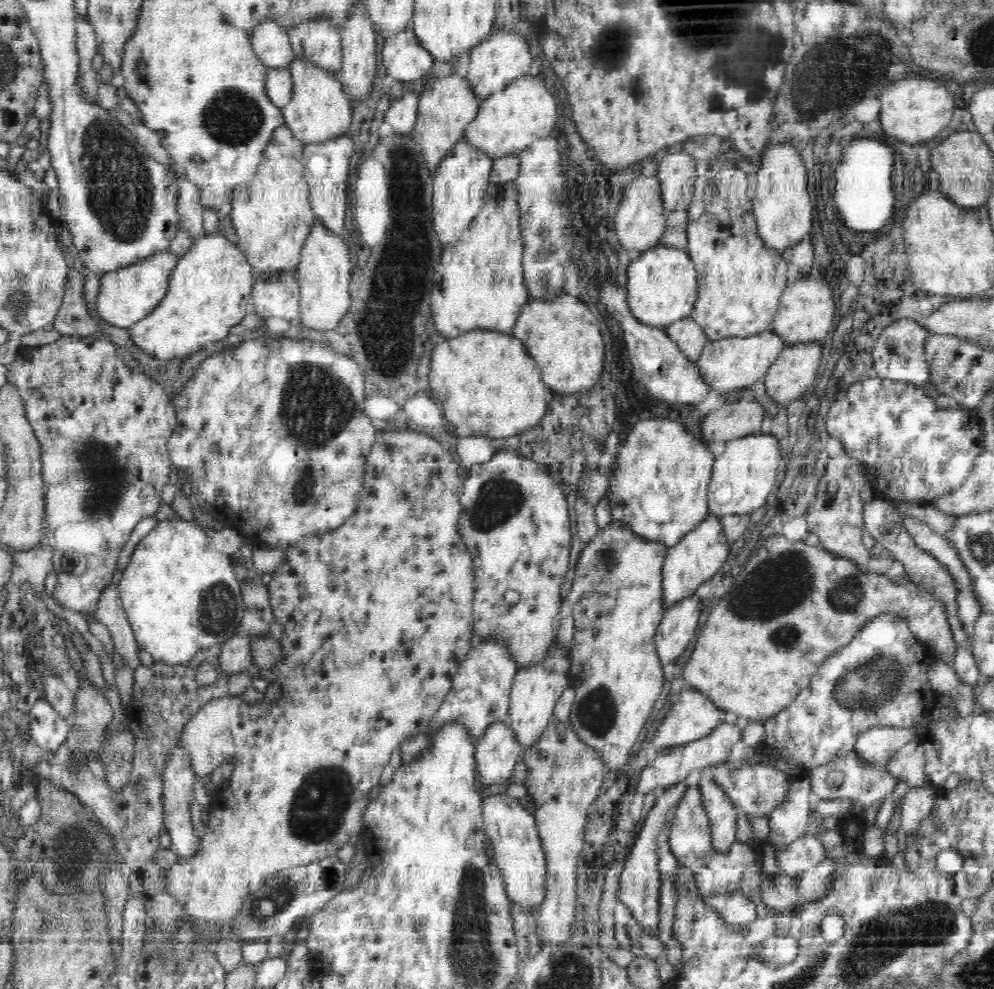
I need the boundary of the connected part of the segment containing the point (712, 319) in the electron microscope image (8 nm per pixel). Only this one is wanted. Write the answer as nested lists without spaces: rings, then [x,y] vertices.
[[[714,164],[706,174],[697,176],[689,207],[686,249],[697,271],[698,296],[690,318],[699,324],[710,341],[732,336],[754,336],[771,330],[782,293],[787,289],[788,263],[781,253],[764,246],[757,234],[753,202],[746,196],[746,172],[732,164]]]

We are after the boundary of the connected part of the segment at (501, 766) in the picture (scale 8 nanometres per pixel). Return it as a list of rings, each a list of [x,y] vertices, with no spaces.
[[[508,722],[492,724],[475,742],[475,769],[482,785],[503,784],[514,772],[524,749]]]

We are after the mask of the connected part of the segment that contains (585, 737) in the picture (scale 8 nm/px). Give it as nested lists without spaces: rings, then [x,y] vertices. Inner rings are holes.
[[[612,520],[604,530],[598,530],[582,550],[575,566],[572,589],[561,607],[563,615],[572,615],[575,622],[574,640],[568,646],[569,682],[575,690],[569,723],[584,744],[598,751],[607,770],[620,770],[626,760],[630,760],[632,748],[664,684],[663,666],[655,647],[655,630],[666,610],[662,567],[667,550],[661,542],[644,540],[627,526]]]

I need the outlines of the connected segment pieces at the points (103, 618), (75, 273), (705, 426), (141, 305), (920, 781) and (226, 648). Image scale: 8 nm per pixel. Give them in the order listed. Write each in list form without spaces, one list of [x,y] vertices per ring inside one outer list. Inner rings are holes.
[[[116,585],[106,586],[100,594],[100,602],[96,606],[94,619],[108,627],[116,658],[132,669],[138,668],[141,665],[139,644],[124,612],[119,588]]]
[[[69,269],[64,287],[64,296],[53,321],[53,328],[62,336],[101,336],[100,323],[94,320],[84,299],[85,278],[77,269]]]
[[[745,393],[733,396],[718,410],[710,411],[701,423],[702,442],[728,442],[760,432],[764,409]]]
[[[166,250],[147,256],[139,263],[102,275],[96,300],[98,316],[118,328],[131,327],[135,322],[148,316],[166,296],[168,280],[178,260],[176,255]]]
[[[919,740],[908,742],[883,766],[886,772],[895,776],[898,781],[906,782],[910,788],[929,784],[925,772],[925,754]]]
[[[243,633],[236,634],[228,642],[222,644],[218,666],[223,673],[228,673],[232,677],[246,671],[252,664],[250,637]]]

